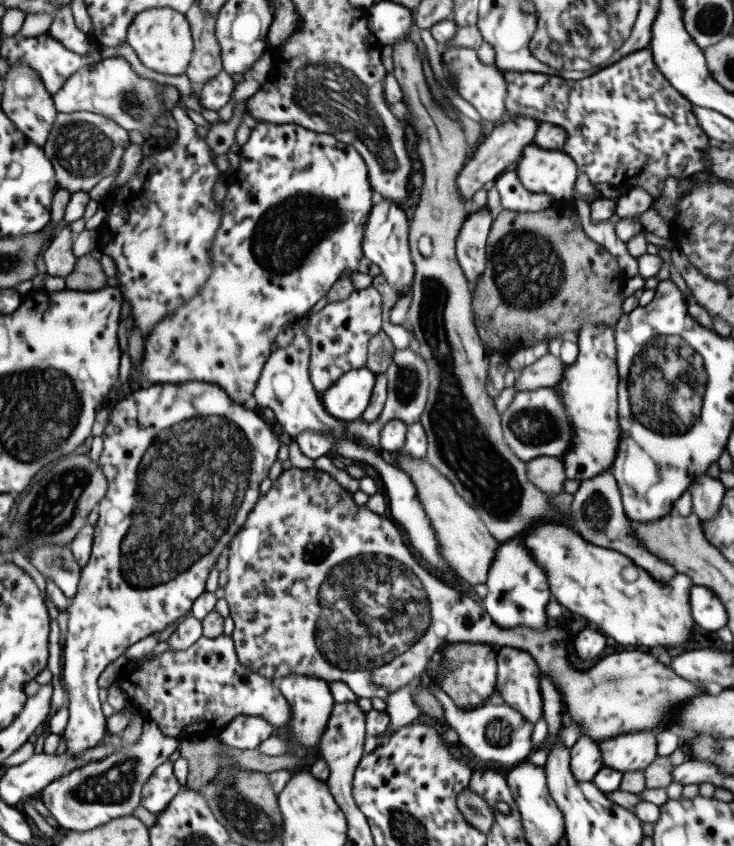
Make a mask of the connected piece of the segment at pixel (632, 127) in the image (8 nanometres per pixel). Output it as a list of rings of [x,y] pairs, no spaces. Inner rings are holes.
[[[648,48],[624,56],[577,81],[539,72],[500,71],[506,81],[505,111],[512,117],[520,114],[540,123],[549,122],[565,128],[567,139],[562,150],[574,160],[579,173],[586,175],[593,185],[606,183],[620,196],[632,188],[642,188],[653,198],[658,198],[668,177],[676,179],[680,185],[700,178],[715,178],[706,172],[703,156],[711,138],[698,122],[693,111],[695,104],[670,84],[656,66]]]

